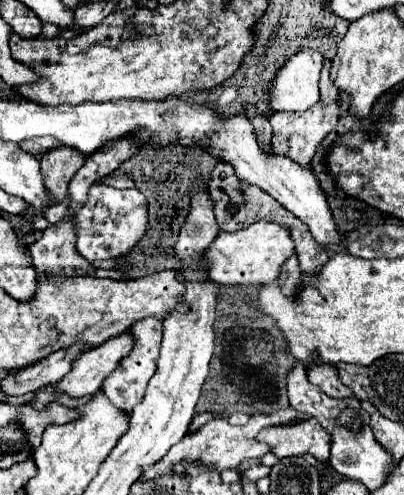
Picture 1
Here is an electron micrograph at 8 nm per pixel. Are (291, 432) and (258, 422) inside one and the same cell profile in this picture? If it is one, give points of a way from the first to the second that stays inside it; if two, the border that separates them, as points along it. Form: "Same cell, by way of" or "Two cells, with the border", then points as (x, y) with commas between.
Two cells, with the border (269, 452), (269, 447), (265, 446), (265, 443), (255, 440), (262, 429), (309, 417)

